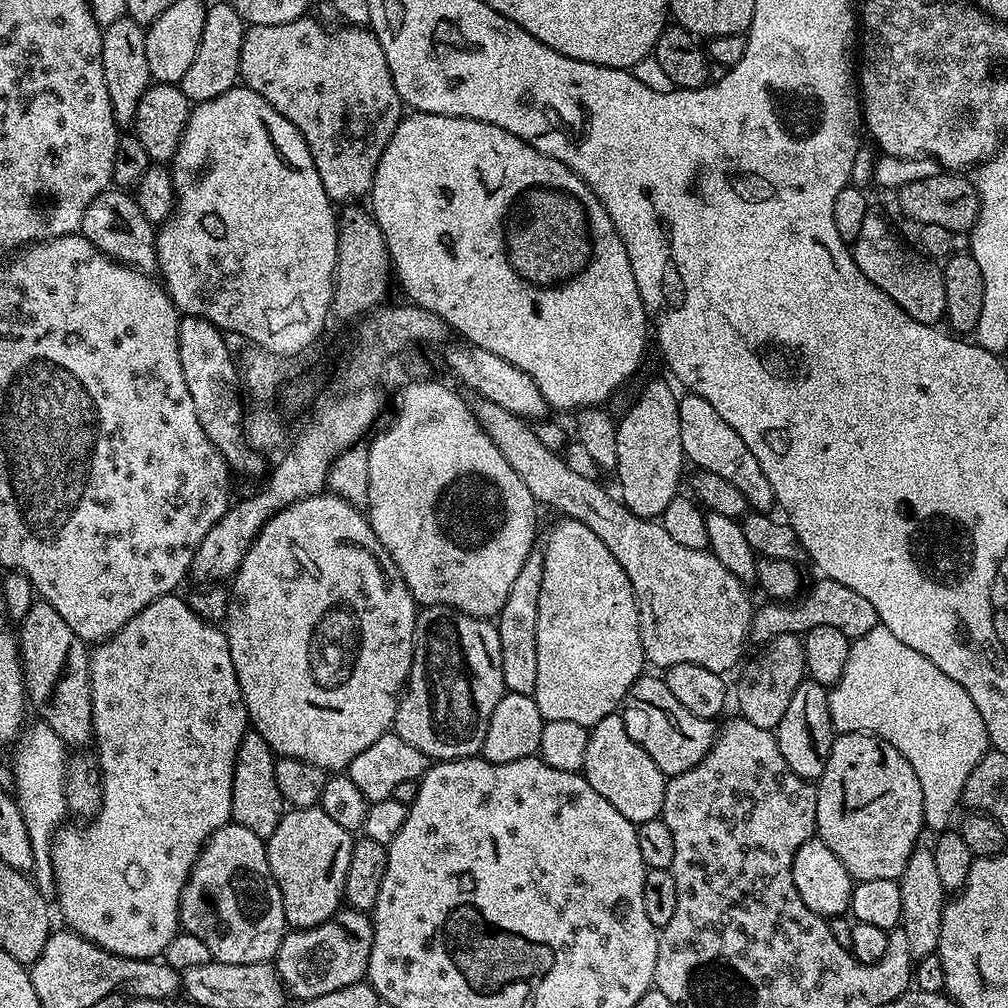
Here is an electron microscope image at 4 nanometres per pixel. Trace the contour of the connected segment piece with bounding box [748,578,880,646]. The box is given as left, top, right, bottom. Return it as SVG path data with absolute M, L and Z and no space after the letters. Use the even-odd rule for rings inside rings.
M823 578L817 579L817 581L817 584L809 592L807 589L803 595L795 600L764 602L761 608L759 605L752 614L752 625L748 631L749 641L753 645L756 643L756 646L763 646L768 644L774 636L792 633L803 634L819 624L822 626L834 626L838 630L842 630L842 634L846 634L848 639L853 641L862 638L866 634L870 634L870 630L874 630L876 625L880 623L873 604L867 598L862 598L862 594L857 594L855 590L849 590L847 586L842 586L842 582L834 582L833 580Z

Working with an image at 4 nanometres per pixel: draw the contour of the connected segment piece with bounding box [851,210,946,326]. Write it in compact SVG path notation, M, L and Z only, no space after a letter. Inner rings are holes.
M870 210L866 218L862 218L862 230L851 245L851 250L858 270L862 270L862 274L866 274L866 278L870 278L878 290L894 298L894 302L898 302L898 306L902 306L910 318L933 326L945 319L946 286L943 271L937 265L935 268L931 259L925 258L919 251L911 252L898 237L892 236L891 226L876 210Z

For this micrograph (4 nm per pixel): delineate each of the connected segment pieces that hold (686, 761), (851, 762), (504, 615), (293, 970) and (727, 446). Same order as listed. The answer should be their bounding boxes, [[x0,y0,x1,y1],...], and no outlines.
[[622,674,718,778],[816,732,925,881],[494,550,544,696],[274,907,374,1001],[678,394,776,510]]

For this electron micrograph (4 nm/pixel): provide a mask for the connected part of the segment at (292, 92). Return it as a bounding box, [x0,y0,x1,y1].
[240,14,402,206]

